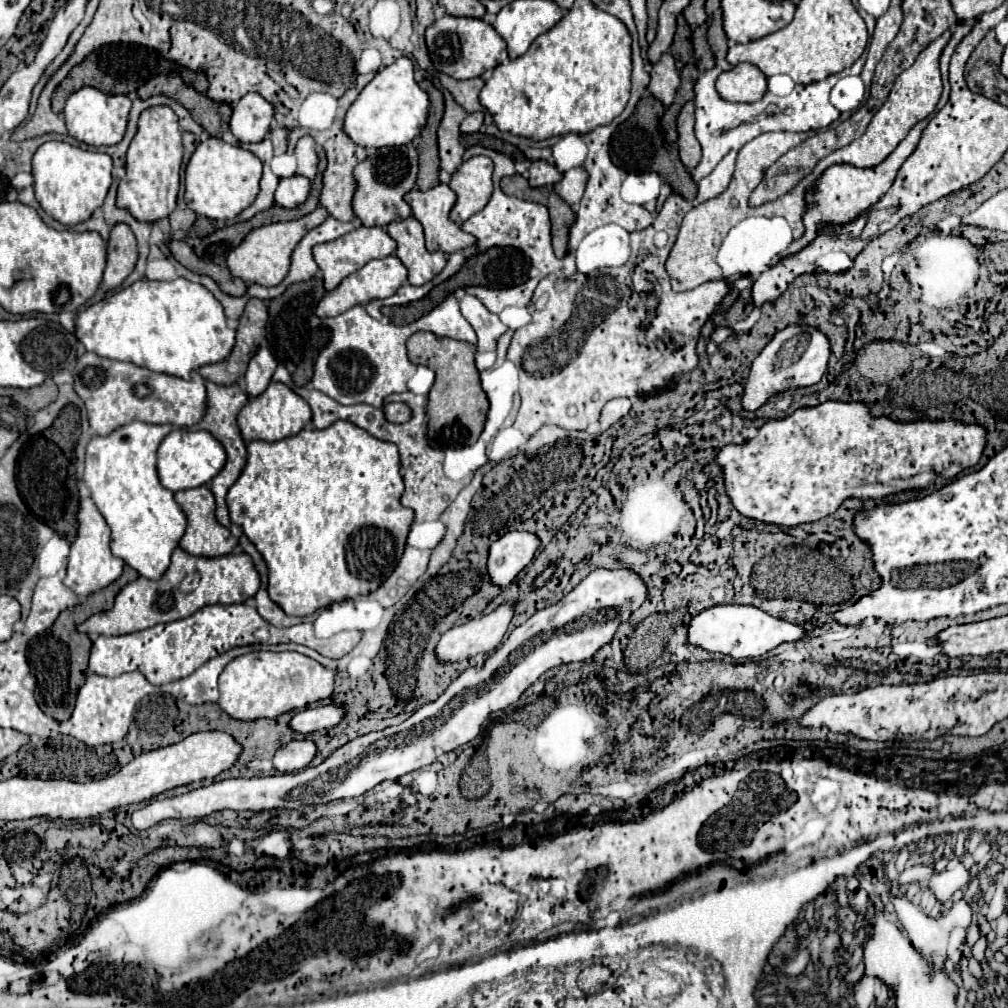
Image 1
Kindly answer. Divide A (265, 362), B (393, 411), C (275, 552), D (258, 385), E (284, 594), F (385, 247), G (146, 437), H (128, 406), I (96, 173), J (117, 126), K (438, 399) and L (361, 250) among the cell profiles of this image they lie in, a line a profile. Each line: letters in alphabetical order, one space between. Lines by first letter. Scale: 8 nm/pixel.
A D
B
C E
F L
G
H
I
J
K

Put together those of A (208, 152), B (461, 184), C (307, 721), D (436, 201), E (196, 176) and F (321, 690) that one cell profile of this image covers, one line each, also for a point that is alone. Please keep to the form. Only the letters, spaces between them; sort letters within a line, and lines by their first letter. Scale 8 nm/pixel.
A E
B
C
D
F

